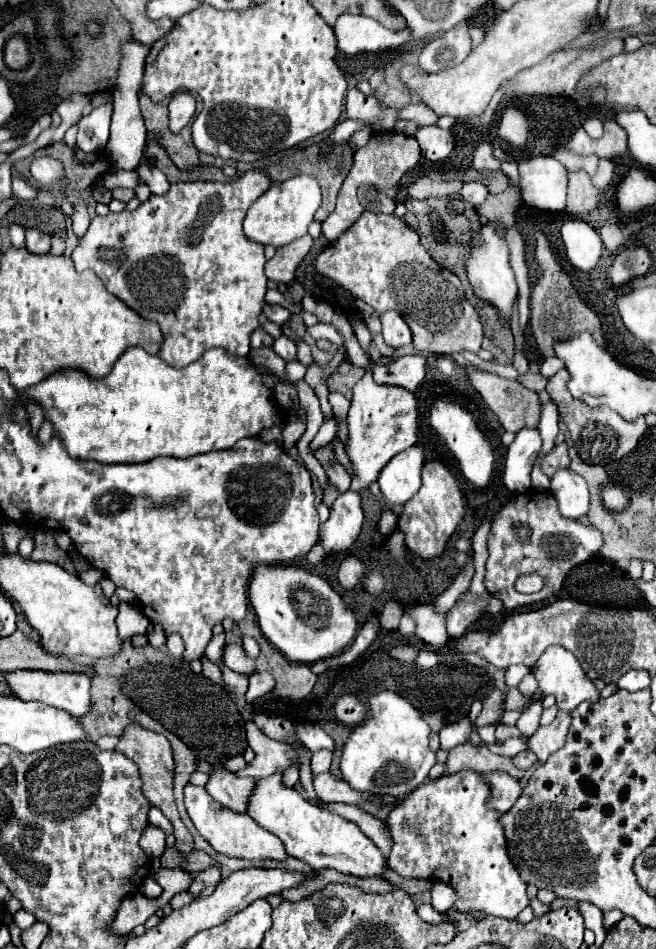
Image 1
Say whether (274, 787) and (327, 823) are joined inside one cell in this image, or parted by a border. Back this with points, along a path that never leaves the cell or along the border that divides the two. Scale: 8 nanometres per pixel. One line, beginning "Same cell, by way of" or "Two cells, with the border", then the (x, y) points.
Same cell, by way of (318, 838), (327, 824)

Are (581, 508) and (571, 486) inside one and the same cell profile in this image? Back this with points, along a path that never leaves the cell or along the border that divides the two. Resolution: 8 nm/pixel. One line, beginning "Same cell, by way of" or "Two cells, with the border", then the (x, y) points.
Same cell, by way of (573, 497)

